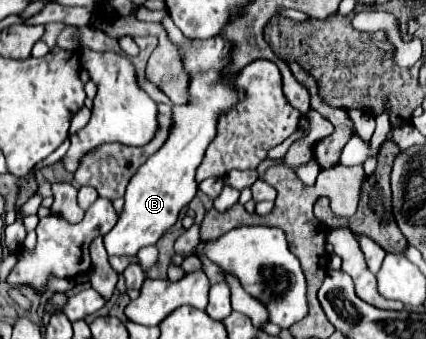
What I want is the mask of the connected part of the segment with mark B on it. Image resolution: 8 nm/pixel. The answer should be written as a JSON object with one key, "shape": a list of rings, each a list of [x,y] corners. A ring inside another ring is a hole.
{"shape":[[[165,17],[161,21],[171,37],[171,41],[175,45],[181,47],[181,51],[185,53],[185,69],[189,71],[191,75],[191,85],[189,85],[189,97],[191,97],[191,103],[185,105],[185,107],[173,107],[173,129],[171,129],[171,135],[169,139],[165,141],[165,145],[155,153],[151,155],[141,167],[139,171],[131,177],[129,185],[127,185],[127,191],[125,191],[125,205],[123,205],[123,211],[119,215],[119,221],[117,225],[103,237],[103,243],[105,243],[105,249],[109,255],[137,255],[141,247],[147,247],[147,245],[155,245],[159,241],[159,237],[171,227],[175,225],[179,213],[183,207],[187,207],[191,203],[191,199],[195,197],[197,193],[197,181],[195,181],[195,169],[199,167],[203,155],[205,155],[205,149],[209,145],[209,141],[213,141],[215,137],[215,123],[217,123],[217,117],[231,109],[237,101],[241,101],[241,91],[237,91],[233,85],[229,85],[229,77],[233,75],[225,75],[225,77],[219,77],[219,73],[223,71],[225,65],[229,65],[231,61],[231,45],[229,41],[225,41],[223,37],[209,37],[205,41],[199,41],[199,39],[189,39],[185,37],[177,27],[175,23],[171,21],[171,17]]]}

